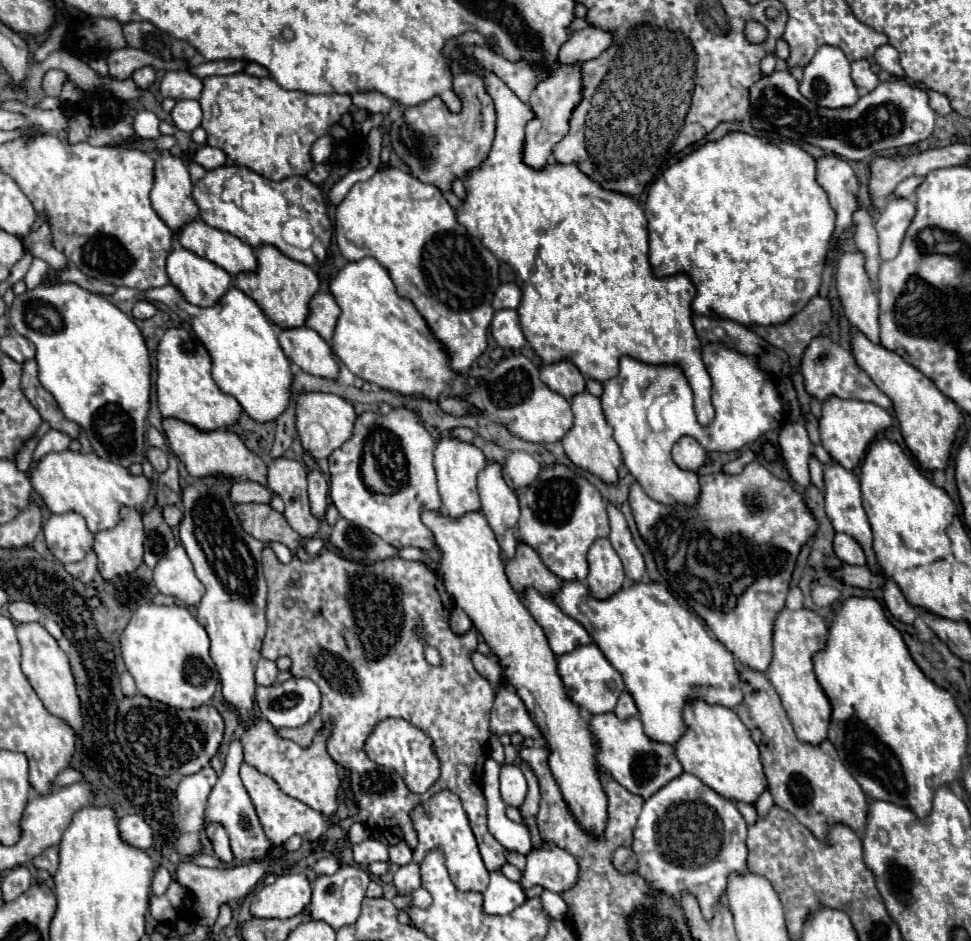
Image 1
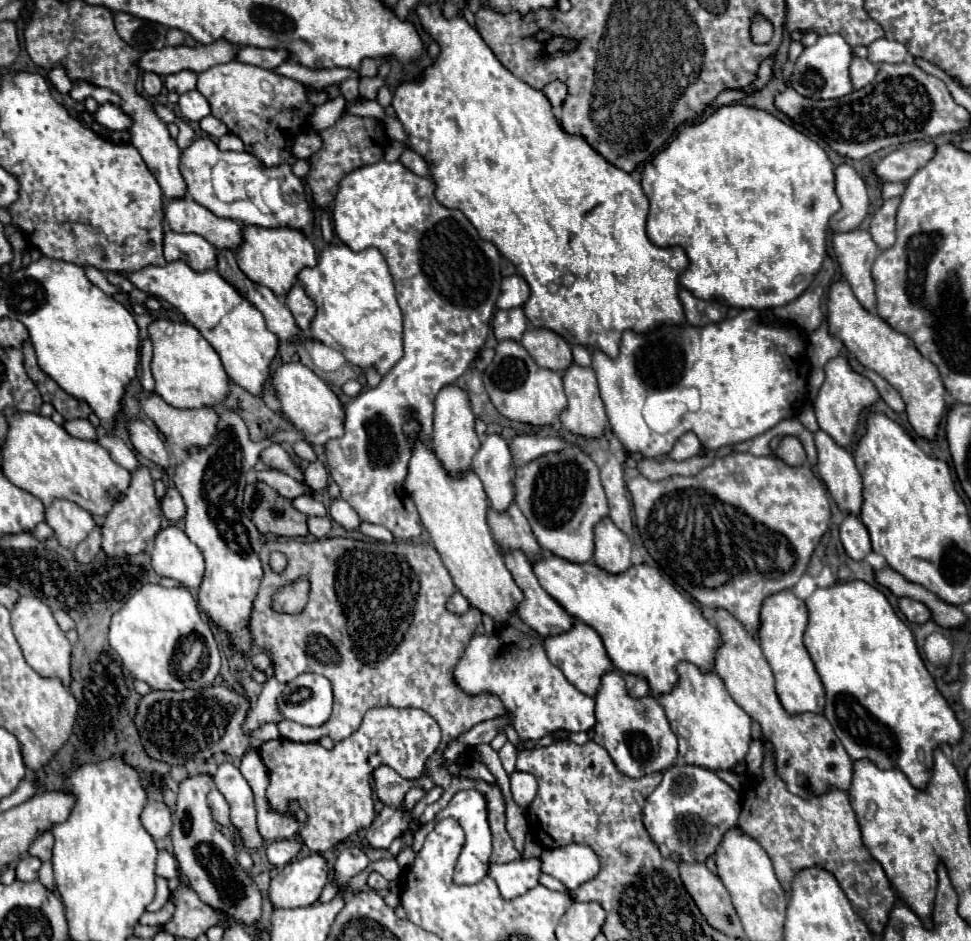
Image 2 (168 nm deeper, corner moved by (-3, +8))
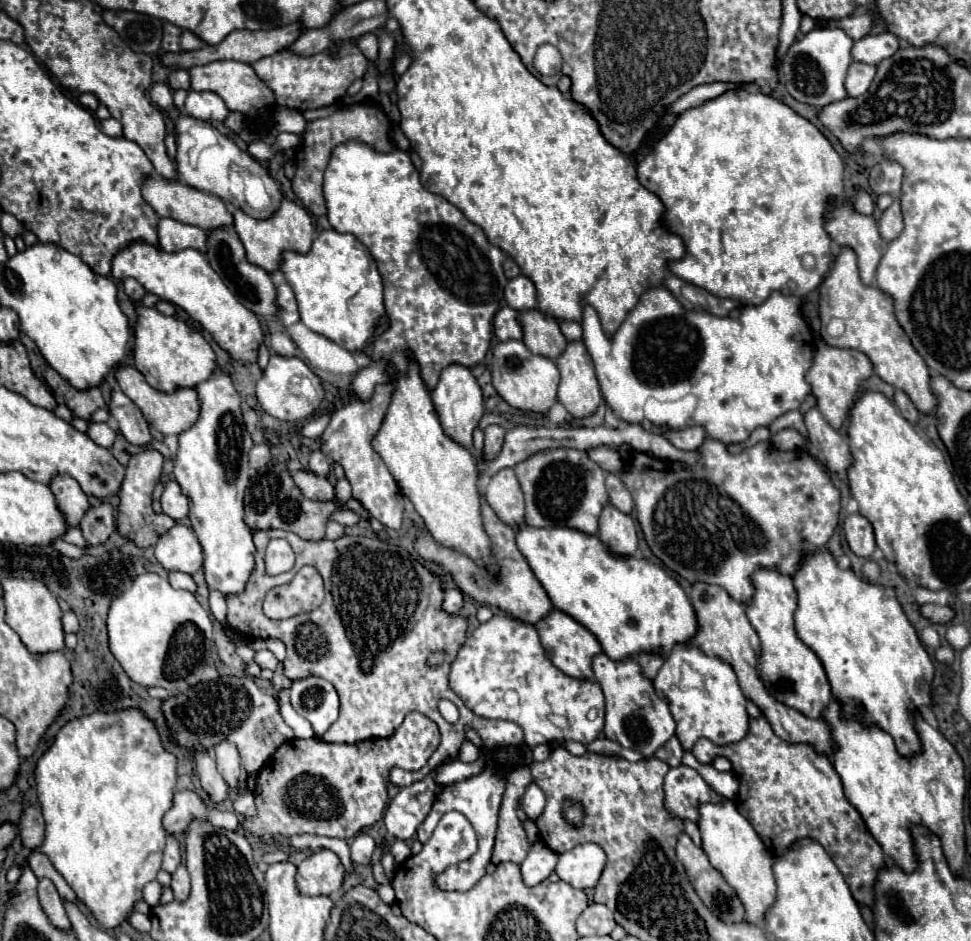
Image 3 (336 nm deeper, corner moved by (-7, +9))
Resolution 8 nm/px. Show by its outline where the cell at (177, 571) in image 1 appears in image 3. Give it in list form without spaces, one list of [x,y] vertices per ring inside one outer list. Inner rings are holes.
[[[179,523],[159,537],[155,545],[155,557],[167,571],[195,575],[203,567],[203,551],[195,531]]]

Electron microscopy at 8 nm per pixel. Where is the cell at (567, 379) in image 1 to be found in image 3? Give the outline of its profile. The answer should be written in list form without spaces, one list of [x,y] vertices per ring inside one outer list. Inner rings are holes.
[[[539,309],[521,311],[517,313],[517,319],[523,327],[523,343],[529,347],[531,353],[549,359],[557,359],[563,353],[567,339],[559,331],[557,319],[541,313]]]

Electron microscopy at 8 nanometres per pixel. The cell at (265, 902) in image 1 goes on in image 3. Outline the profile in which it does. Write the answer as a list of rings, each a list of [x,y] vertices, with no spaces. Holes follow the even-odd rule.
[[[321,849],[297,867],[297,887],[305,895],[337,893],[345,879],[345,867],[331,849]]]

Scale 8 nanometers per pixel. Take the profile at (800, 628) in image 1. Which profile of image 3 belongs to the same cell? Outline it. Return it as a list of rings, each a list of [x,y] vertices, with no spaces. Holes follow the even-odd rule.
[[[757,569],[751,575],[751,583],[753,583],[755,593],[753,593],[751,601],[745,603],[745,613],[747,613],[753,629],[757,631],[759,641],[761,641],[761,655],[757,659],[757,673],[759,673],[765,689],[779,703],[783,703],[783,705],[787,705],[787,707],[803,713],[805,717],[811,717],[811,719],[821,717],[823,707],[831,701],[831,685],[829,685],[827,673],[825,673],[823,663],[819,661],[819,657],[803,641],[799,641],[799,637],[795,633],[793,613],[795,613],[795,607],[797,607],[797,593],[795,593],[791,577],[789,575],[781,575],[775,569]]]

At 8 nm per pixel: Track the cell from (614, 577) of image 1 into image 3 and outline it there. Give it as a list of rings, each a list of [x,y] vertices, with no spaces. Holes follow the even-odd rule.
[[[605,505],[599,517],[599,539],[603,539],[611,551],[619,551],[619,555],[633,555],[639,543],[633,517],[613,505]]]

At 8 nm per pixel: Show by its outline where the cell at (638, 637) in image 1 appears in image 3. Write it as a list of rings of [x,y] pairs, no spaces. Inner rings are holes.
[[[523,523],[517,527],[515,541],[547,591],[553,607],[583,623],[597,637],[603,653],[611,655],[611,659],[623,659],[623,655],[637,655],[641,651],[667,653],[671,651],[671,643],[679,643],[679,639],[691,641],[691,631],[695,631],[695,611],[691,611],[691,601],[677,581],[659,565],[647,559],[611,555],[597,535],[587,535],[571,527],[531,527]]]

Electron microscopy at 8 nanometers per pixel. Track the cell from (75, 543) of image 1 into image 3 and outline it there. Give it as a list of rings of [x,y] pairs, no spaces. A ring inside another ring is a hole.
[[[55,475],[51,479],[49,487],[51,487],[51,491],[57,499],[57,505],[63,511],[67,523],[77,527],[79,519],[83,517],[83,511],[87,511],[87,507],[89,507],[89,499],[81,491],[79,483],[69,475]]]

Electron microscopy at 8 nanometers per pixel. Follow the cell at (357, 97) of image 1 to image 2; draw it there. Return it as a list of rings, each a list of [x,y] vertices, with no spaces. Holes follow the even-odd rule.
[[[363,60],[361,62],[361,68],[359,68],[359,78],[373,78],[377,76],[377,70],[379,70],[379,62],[377,60]]]

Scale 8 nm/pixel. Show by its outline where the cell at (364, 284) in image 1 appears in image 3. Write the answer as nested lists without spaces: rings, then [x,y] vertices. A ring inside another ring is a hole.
[[[325,229],[313,239],[309,253],[283,251],[279,269],[295,293],[305,327],[335,341],[347,351],[365,349],[377,319],[385,313],[383,281],[375,267],[375,259],[371,259],[371,253],[355,235]]]

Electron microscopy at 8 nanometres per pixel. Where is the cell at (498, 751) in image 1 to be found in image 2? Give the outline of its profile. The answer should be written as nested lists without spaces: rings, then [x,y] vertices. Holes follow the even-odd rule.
[[[505,742],[503,748],[499,750],[499,758],[501,758],[501,764],[505,768],[507,774],[511,774],[515,770],[515,760],[517,760],[517,748],[511,744],[511,742]]]

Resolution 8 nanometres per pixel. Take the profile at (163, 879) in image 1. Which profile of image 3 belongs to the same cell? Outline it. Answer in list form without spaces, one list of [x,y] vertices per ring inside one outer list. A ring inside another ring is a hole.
[[[167,835],[167,847],[163,851],[163,865],[161,865],[161,869],[167,871],[167,873],[173,873],[179,863],[181,863],[181,845],[179,845],[177,837]]]

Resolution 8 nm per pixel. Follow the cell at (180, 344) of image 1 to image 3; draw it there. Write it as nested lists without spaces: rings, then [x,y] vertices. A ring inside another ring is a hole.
[[[135,305],[135,311],[137,311],[137,325],[135,325],[135,331],[133,331],[133,361],[135,361],[137,371],[143,373],[145,381],[153,389],[157,389],[157,391],[175,391],[175,387],[195,387],[195,383],[201,383],[201,381],[209,379],[211,371],[217,367],[215,353],[199,331],[191,329],[183,321],[177,321],[175,317],[167,317],[167,315],[159,313],[153,307]]]

